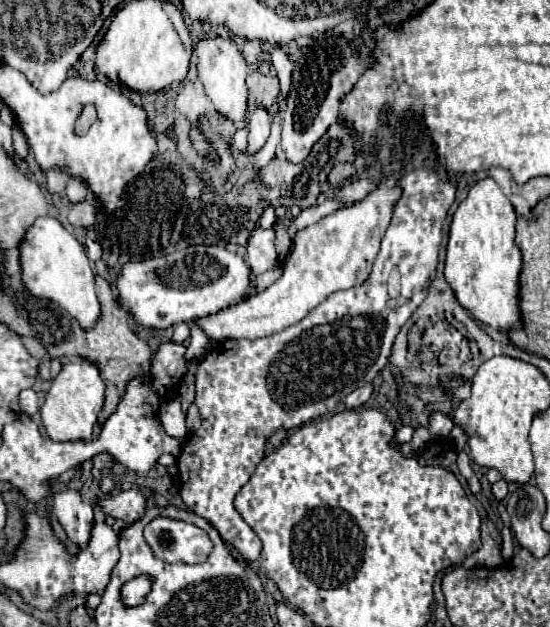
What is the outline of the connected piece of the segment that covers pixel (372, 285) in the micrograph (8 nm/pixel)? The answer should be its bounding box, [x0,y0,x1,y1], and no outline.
[177,169,457,561]

